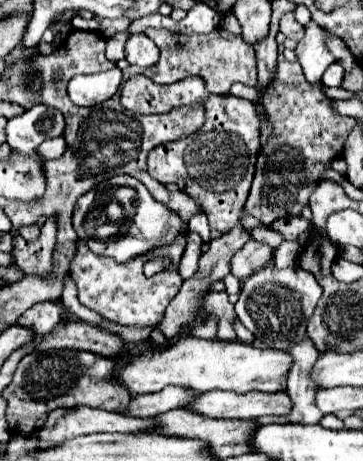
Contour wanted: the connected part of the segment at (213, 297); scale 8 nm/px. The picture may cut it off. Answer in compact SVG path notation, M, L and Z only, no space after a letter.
M210 292L204 298L200 318L206 320L208 314L218 316L218 334L216 334L218 340L228 340L228 342L236 340L236 334L234 334L234 328L232 328L236 312L234 312L234 304L228 300L226 292Z

